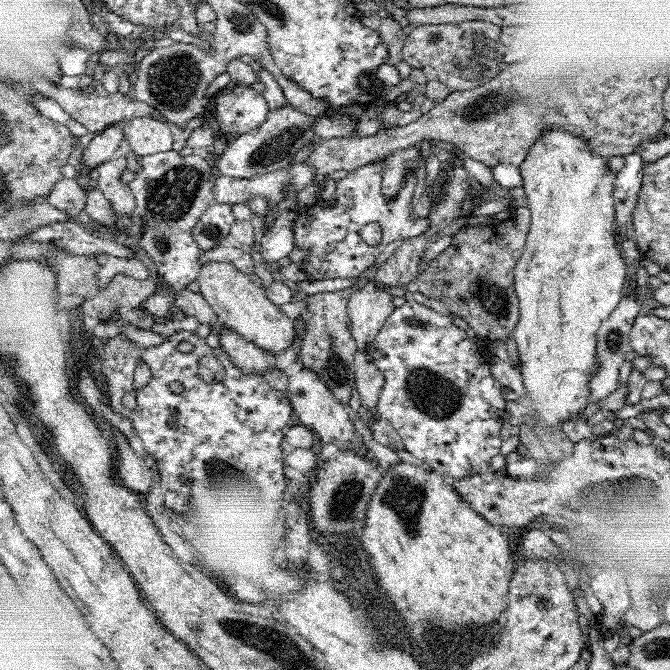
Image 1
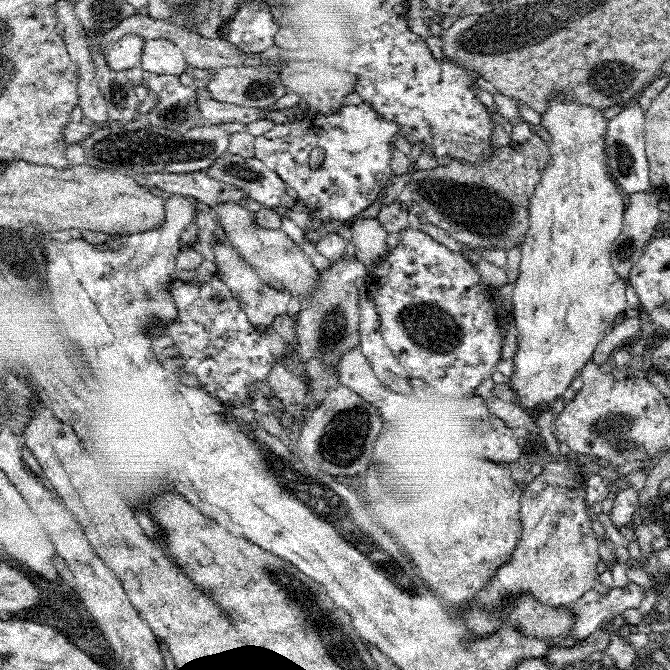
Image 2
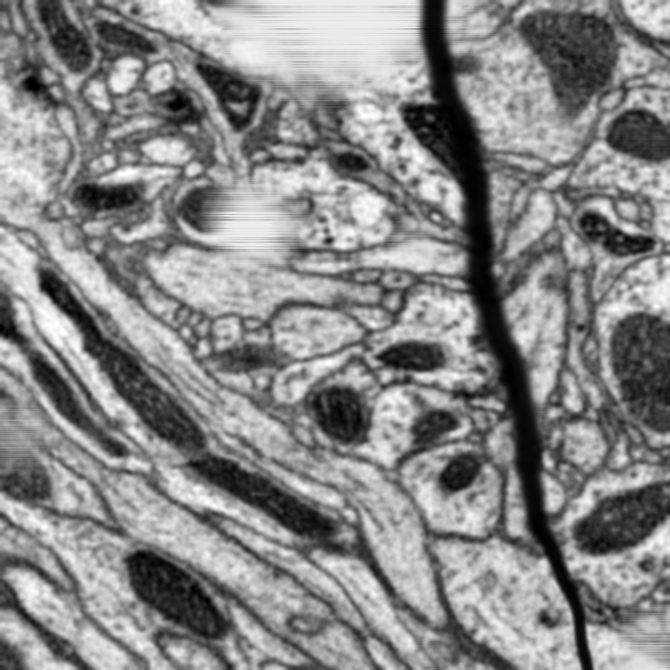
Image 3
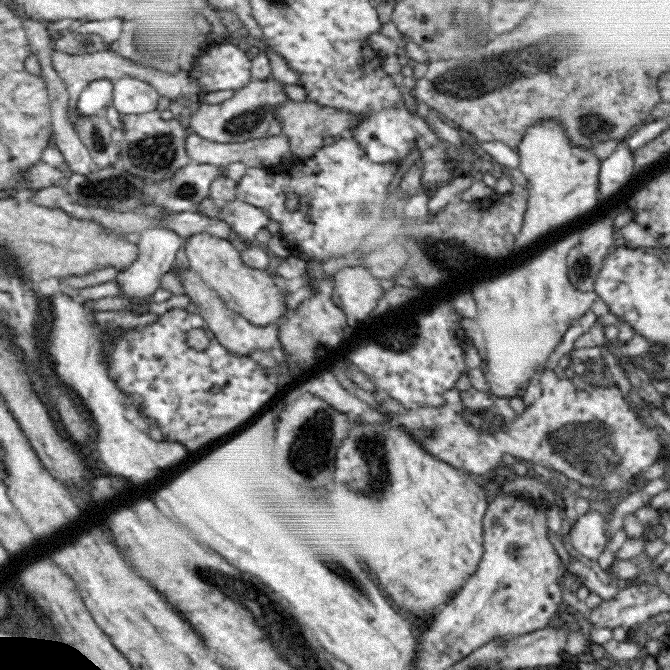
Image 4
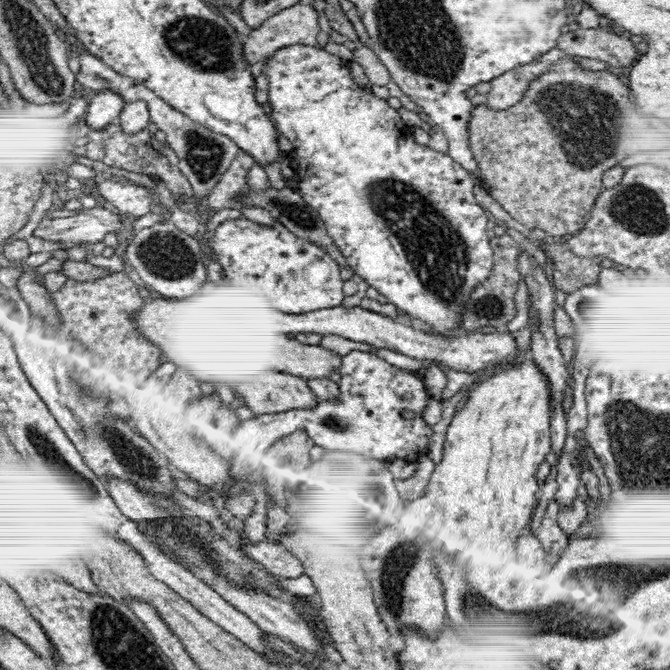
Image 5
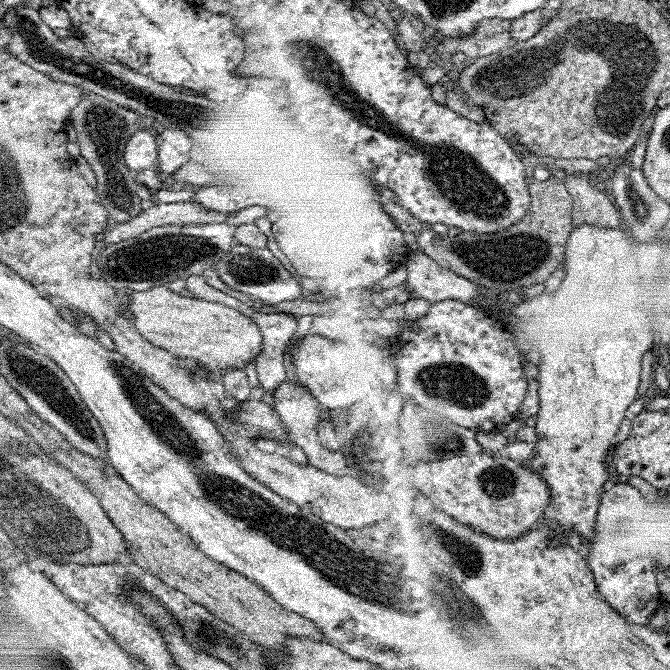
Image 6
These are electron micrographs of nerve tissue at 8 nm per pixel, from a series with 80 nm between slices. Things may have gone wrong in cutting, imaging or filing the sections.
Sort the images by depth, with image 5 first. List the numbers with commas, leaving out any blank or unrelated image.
5, 3, 6, 2, 4, 1

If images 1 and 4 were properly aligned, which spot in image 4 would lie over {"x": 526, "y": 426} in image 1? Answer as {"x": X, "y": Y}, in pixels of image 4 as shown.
{"x": 488, "y": 359}

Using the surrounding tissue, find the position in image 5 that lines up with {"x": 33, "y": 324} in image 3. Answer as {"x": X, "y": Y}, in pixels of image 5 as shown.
{"x": 14, "y": 365}

